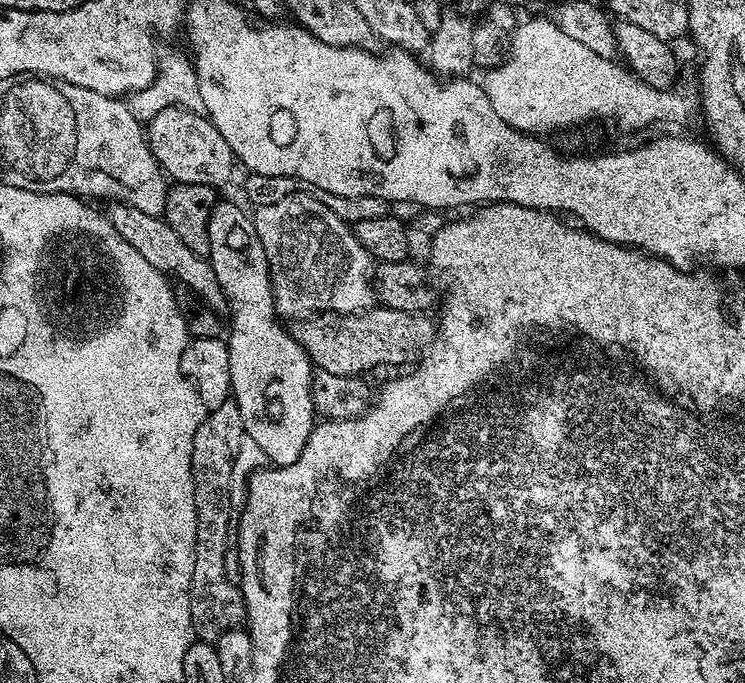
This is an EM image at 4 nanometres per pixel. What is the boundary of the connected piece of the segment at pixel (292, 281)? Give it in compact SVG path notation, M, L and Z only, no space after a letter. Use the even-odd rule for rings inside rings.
M297 194L255 209L258 238L266 250L268 273L272 283L272 303L281 317L307 318L318 312L358 312L374 304L374 261L358 242L355 231L334 210L326 210L310 194Z

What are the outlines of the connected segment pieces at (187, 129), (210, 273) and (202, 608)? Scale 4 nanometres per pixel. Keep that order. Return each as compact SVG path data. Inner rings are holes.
M185 108L158 110L158 114L147 121L146 135L154 158L173 181L205 184L220 190L232 176L234 157L230 146L226 146L226 138L222 138L212 121L201 113Z
M119 202L110 204L112 205L106 208L106 215L108 221L114 226L114 230L118 230L120 237L126 242L130 242L130 246L134 246L134 250L138 250L138 254L142 254L142 258L146 258L146 262L150 262L150 266L154 266L154 270L164 273L177 285L179 285L178 283L185 284L191 295L203 300L216 313L220 314L225 311L224 295L218 286L218 278L214 274L212 263L208 259L194 254L194 250L190 250L190 246L184 245L182 238L178 238L178 234L174 234L174 230L170 230L170 226L163 218L142 214L142 210L129 204Z
M229 398L222 406L211 409L194 434L192 447L192 481L194 482L194 510L196 511L196 537L194 538L194 570L190 578L190 614L194 632L201 640L215 642L224 632L245 623L244 598L241 585L228 577L228 539L234 536L234 508L232 512L232 475L235 474L236 455L240 443L245 443L242 414L238 414L235 400Z

